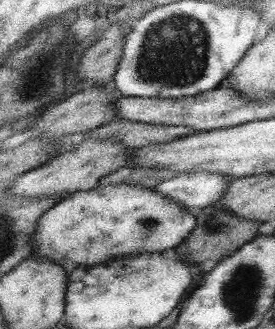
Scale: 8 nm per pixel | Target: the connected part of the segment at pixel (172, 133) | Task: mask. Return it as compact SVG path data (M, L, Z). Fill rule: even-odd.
M123 119L122 121L116 120L105 123L99 129L89 133L94 138L119 139L128 147L139 148L186 137L186 135L194 135L196 130L184 128L184 126L149 125Z

